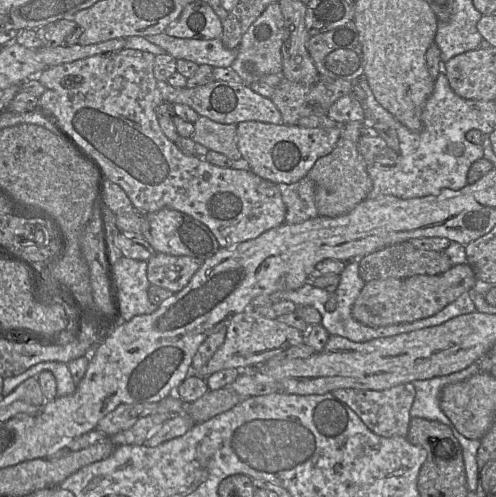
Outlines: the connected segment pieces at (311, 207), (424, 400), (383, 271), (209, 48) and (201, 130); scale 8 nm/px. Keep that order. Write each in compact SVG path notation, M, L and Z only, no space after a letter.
M305 176L292 184L277 184L286 206L285 223L297 224L319 215L315 205L315 184Z
M473 363L459 372L412 382L415 388L415 397L410 409L411 418L438 421L449 428L455 427L440 409L441 391L445 386L464 381L478 372L480 372L479 363Z
M409 242L383 248L358 261L359 275L366 283L377 279L438 275L453 266L445 251L423 250Z
M162 32L145 37L148 41L161 47L166 54L176 60L185 59L198 65L212 67L231 67L238 50L226 48L221 38L210 40L177 38Z
M200 116L194 124L192 139L208 150L219 152L236 161L242 158L237 145L237 124L221 124Z

